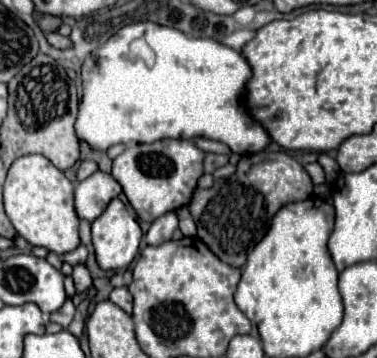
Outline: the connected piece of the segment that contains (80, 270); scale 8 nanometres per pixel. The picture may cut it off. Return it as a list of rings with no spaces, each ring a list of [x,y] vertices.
[[[75,265],[73,267],[73,281],[75,281],[77,295],[87,293],[87,289],[91,287],[91,275],[89,275],[89,271],[87,271],[85,265]]]

